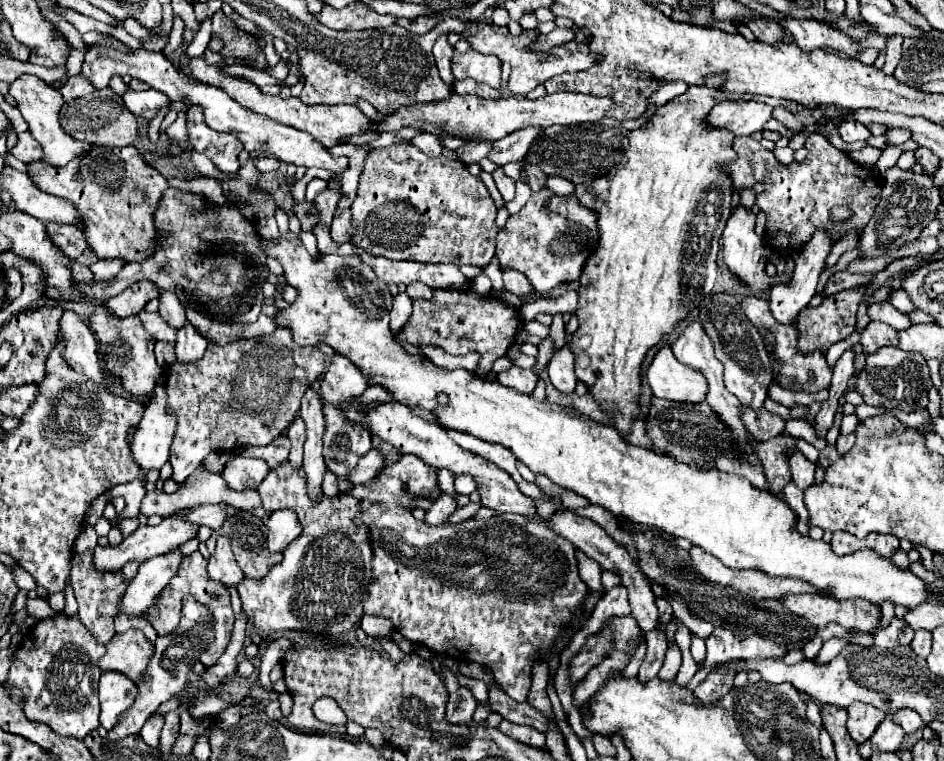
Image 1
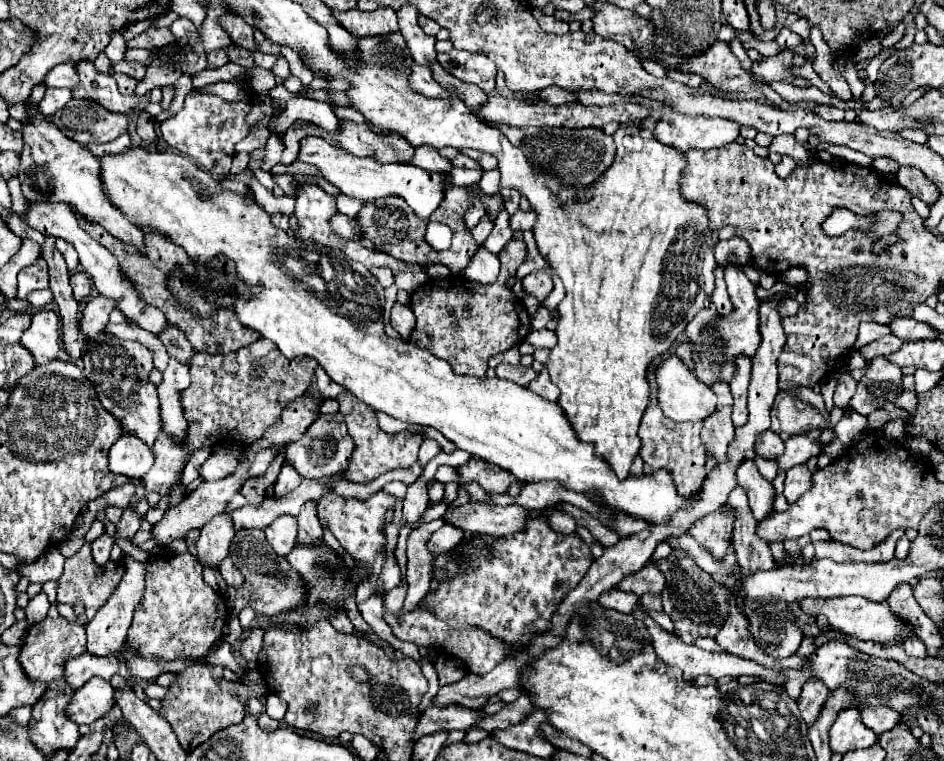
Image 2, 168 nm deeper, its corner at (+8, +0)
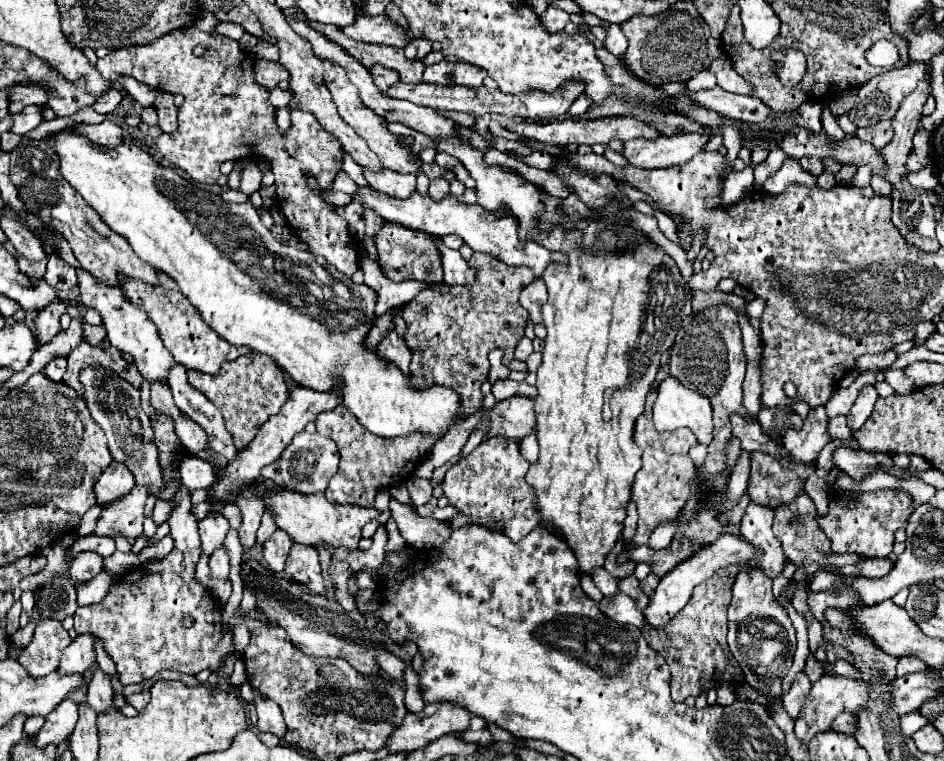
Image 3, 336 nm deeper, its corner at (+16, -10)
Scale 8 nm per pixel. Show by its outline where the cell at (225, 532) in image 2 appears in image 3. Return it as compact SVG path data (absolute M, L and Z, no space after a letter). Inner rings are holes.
M212 512L198 522L198 528L200 528L200 540L202 540L202 554L210 556L216 548L222 548L222 542L230 530L230 524L222 514Z

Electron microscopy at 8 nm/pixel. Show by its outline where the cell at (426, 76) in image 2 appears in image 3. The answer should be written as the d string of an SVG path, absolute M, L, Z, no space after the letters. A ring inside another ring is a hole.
M375 64L369 69L376 80L376 86L382 90L382 92L388 92L396 82L400 82L400 76L396 70L390 70L390 68L384 68L382 64Z

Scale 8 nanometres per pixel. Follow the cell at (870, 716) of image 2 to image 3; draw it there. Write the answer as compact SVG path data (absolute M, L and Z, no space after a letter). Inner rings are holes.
M840 714L840 716L834 720L832 730L854 736L856 730L858 730L858 716L854 716L854 714Z

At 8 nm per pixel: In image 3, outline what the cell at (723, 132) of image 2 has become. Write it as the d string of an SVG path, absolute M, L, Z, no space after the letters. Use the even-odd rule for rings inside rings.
M690 132L690 134L660 134L656 140L634 138L624 142L624 158L638 168L668 168L674 164L686 164L704 146L710 142L710 136Z

